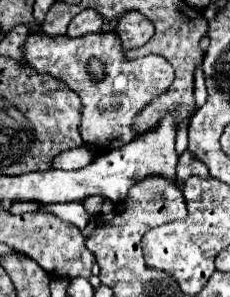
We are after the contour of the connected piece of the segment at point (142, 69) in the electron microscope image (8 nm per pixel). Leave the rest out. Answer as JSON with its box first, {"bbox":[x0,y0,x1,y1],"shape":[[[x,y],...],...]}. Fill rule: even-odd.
{"bbox":[23,32,173,150],"shape":[[[37,32],[31,38],[27,38],[27,42],[23,44],[23,52],[25,62],[29,66],[43,74],[53,74],[55,78],[63,80],[81,98],[81,138],[85,144],[93,144],[99,150],[111,150],[131,142],[137,136],[133,128],[135,118],[155,96],[163,94],[173,82],[173,70],[165,58],[125,58],[115,32],[85,34],[79,38],[47,38],[43,32]],[[89,58],[103,58],[103,64],[107,66],[107,78],[103,78],[103,82],[91,82],[91,76],[87,74]]]}

